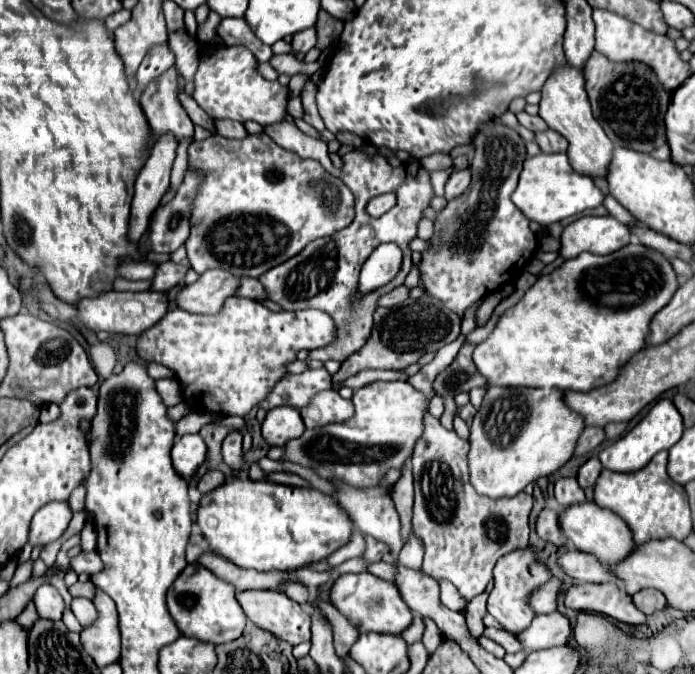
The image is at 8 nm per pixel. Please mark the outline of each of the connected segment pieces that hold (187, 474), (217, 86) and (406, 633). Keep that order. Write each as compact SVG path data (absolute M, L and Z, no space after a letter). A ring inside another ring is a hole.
M188 433L188 435L182 435L174 441L174 447L172 447L172 465L176 467L176 471L184 477L184 479L190 479L198 467L204 463L206 459L206 443L202 439L200 433Z
M222 45L208 47L208 53L200 53L192 97L212 119L234 119L240 123L256 121L260 125L272 125L286 117L288 87L282 87L278 81L266 81L258 73L258 61L248 47Z
M416 613L416 615L414 615L412 625L410 625L408 629L403 631L401 633L401 636L408 644L412 644L421 639L423 631L424 631L424 617Z

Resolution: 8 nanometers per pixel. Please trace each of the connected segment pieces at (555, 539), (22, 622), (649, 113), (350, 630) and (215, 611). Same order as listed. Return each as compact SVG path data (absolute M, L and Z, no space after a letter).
M544 507L542 511L540 511L540 515L538 515L538 521L536 521L536 533L538 533L538 537L542 539L542 541L546 541L546 543L552 543L552 545L556 545L556 547L562 547L562 545L566 545L566 539L564 539L564 535L560 533L560 527L558 527L558 523L556 523L556 511L554 509L550 509L550 507Z
M28 603L28 607L20 613L20 617L16 619L16 623L20 625L20 627L24 627L24 629L30 629L32 627L32 623L38 619L38 613L36 613L36 607L34 607L34 603Z
M594 51L584 65L584 77L586 77L586 91L590 97L592 113L614 143L644 153L650 153L658 145L666 143L664 113L670 103L670 93L656 79L652 67L640 61L614 63L600 51Z
M320 601L320 609L328 619L332 619L332 629L334 629L334 639L336 639L336 655L344 657L352 649L352 645L358 639L358 627L352 627L352 623L330 603L330 601Z
M198 563L188 565L174 581L172 589L168 591L168 609L182 635L208 641L214 645L238 639L244 633L248 621L244 609L236 601L236 589Z

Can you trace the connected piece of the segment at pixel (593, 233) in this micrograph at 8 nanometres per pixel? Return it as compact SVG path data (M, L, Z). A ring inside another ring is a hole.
M580 217L562 233L560 255L572 259L582 251L594 255L610 255L632 243L630 229L614 217Z

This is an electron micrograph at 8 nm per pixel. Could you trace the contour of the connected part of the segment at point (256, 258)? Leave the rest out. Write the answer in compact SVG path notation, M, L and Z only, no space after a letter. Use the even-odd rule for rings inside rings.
M264 131L246 135L244 139L210 135L204 141L192 141L188 147L188 165L192 169L196 167L202 175L202 183L192 197L190 237L184 243L188 261L196 273L218 267L236 277L260 277L274 265L300 253L310 241L332 235L338 229L348 227L354 219L354 195L340 179L332 177L330 199L330 173L326 173L320 163L300 159L296 153L278 147Z

